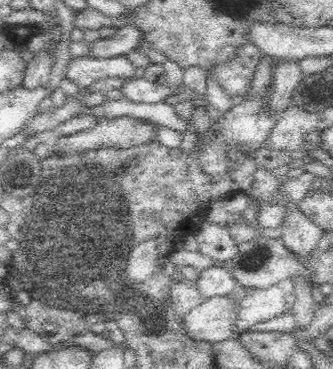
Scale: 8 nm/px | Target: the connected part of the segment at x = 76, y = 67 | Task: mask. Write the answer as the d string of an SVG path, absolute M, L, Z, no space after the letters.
M125 55L111 58L81 56L72 60L66 69L66 79L79 85L79 90L87 89L107 78L132 76L133 79L134 74L135 68Z

